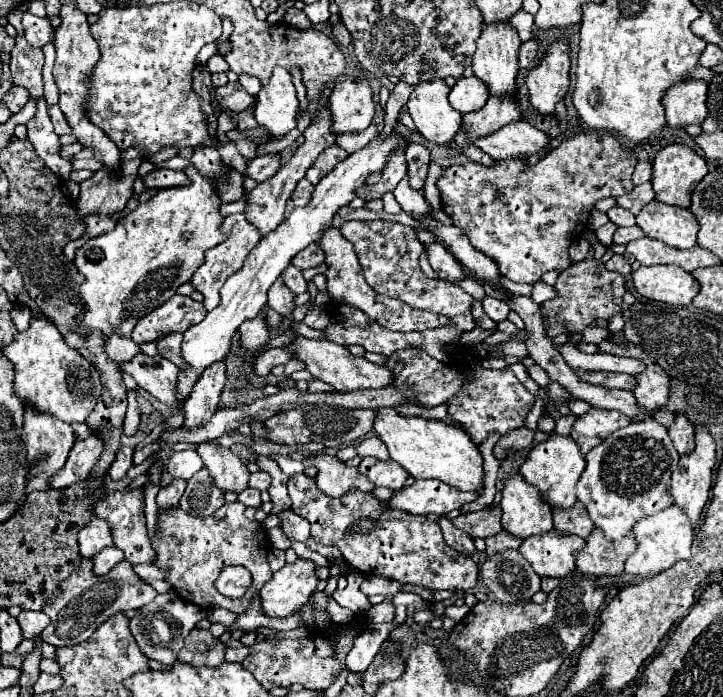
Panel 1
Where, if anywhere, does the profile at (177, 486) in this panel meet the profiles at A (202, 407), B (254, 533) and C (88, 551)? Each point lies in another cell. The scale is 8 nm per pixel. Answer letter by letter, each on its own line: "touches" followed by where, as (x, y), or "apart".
A: apart
B: touches (169, 509)
C: apart

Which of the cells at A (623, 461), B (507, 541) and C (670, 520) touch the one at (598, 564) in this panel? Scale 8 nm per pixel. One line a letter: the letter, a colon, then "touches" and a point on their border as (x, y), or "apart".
A: touches (607, 538)
B: apart
C: touches (633, 552)

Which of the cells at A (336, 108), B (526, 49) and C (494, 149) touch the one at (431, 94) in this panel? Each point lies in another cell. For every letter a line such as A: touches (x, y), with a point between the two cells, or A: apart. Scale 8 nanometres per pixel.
A: apart
B: apart
C: apart

